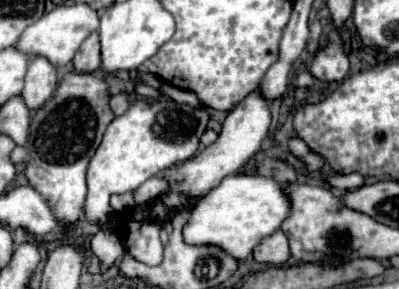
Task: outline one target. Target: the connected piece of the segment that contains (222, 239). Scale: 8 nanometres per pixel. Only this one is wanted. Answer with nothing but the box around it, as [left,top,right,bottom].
[184,175,292,261]

